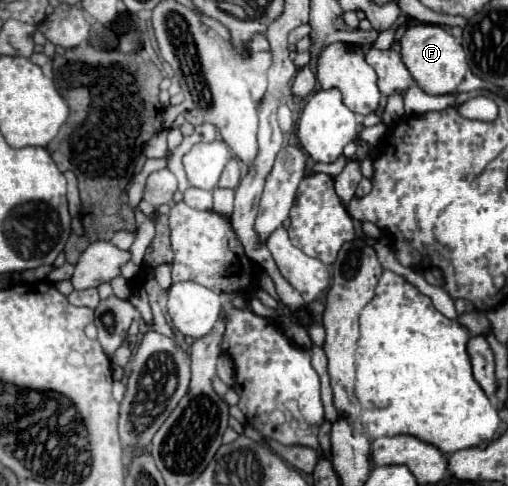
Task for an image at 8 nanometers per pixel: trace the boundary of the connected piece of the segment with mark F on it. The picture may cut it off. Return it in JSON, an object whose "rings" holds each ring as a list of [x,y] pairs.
{"rings":[[[411,25],[401,39],[401,57],[411,71],[415,83],[429,95],[453,95],[467,73],[467,59],[463,47],[439,25]]]}

